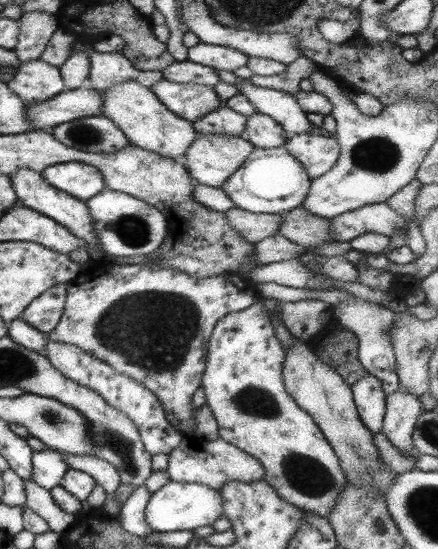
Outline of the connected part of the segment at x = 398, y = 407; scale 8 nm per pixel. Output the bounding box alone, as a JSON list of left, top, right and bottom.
[381,385,422,457]

